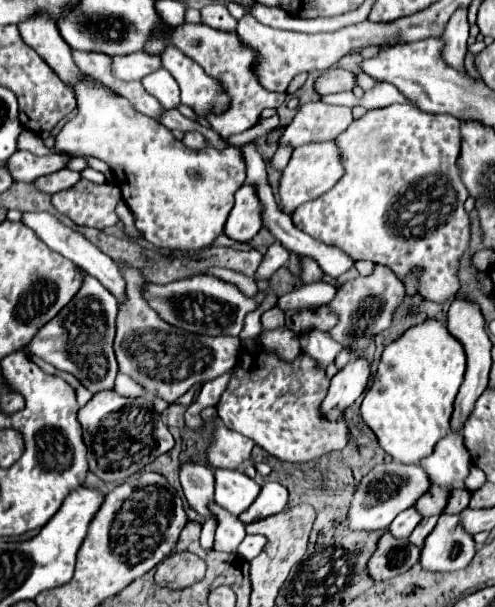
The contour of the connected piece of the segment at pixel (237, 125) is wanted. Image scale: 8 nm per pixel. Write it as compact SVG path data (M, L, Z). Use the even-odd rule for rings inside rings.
M162 22L154 30L154 36L144 44L144 52L162 54L164 46L176 46L184 50L184 54L188 54L188 58L200 64L204 72L210 74L210 78L218 78L216 82L220 82L220 86L228 90L228 98L232 98L228 110L224 110L224 114L208 114L206 118L210 128L216 130L222 138L252 128L252 118L260 118L260 112L264 108L278 108L286 100L286 92L270 92L264 90L264 86L260 86L260 78L256 78L256 72L252 70L252 66L256 66L256 54L252 54L252 50L248 50L248 46L240 42L236 32L214 30L210 26L190 22L180 26L168 26Z

